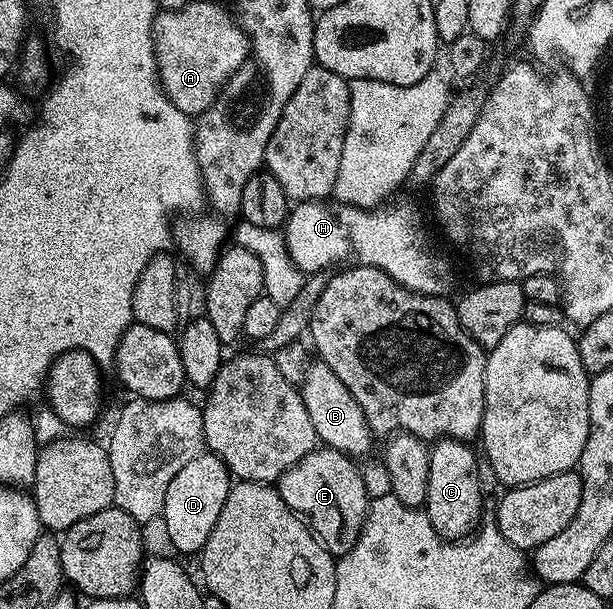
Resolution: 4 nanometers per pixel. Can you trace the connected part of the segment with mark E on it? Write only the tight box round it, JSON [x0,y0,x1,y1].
[277,448,369,556]

